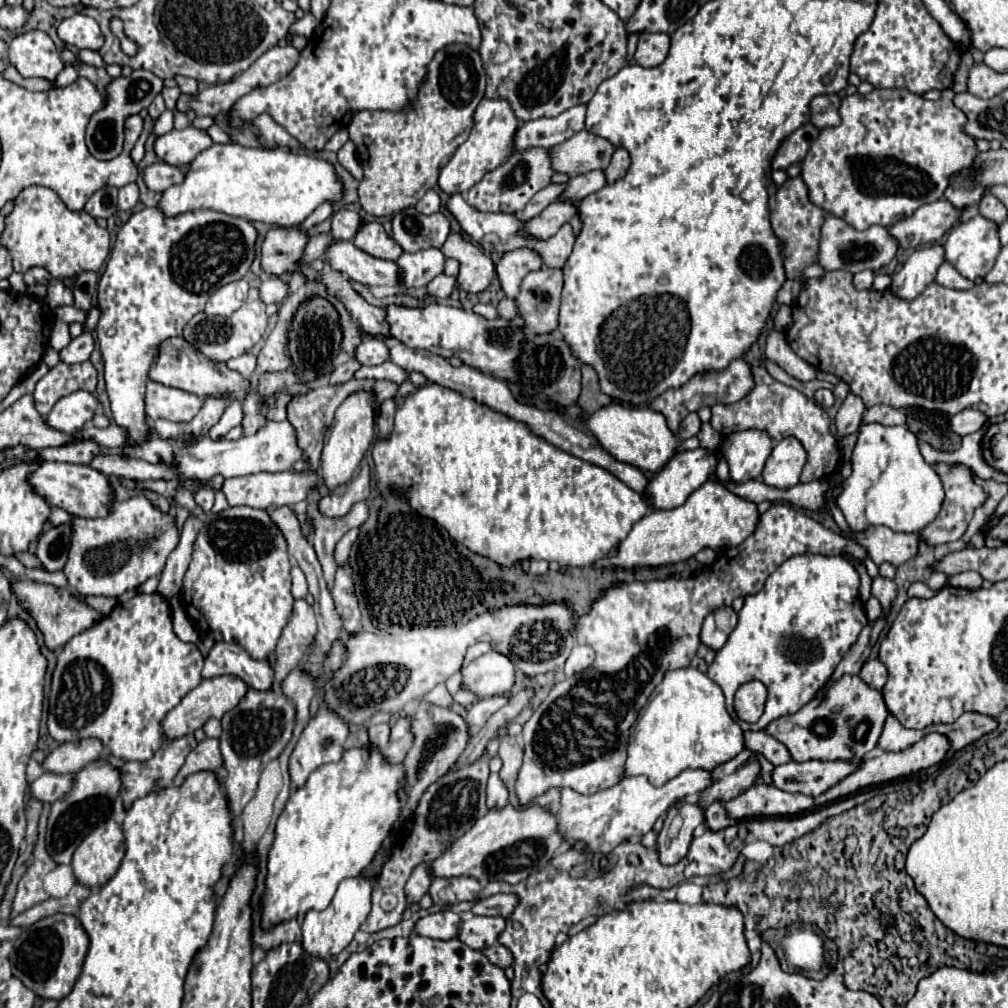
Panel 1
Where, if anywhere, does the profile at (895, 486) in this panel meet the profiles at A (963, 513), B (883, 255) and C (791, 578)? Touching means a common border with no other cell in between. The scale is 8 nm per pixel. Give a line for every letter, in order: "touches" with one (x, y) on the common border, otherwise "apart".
A: touches (942, 500)
B: apart
C: apart

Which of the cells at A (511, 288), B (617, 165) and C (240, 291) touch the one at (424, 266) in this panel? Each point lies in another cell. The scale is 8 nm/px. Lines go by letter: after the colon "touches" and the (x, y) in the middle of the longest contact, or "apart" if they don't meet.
A: apart
B: apart
C: apart

